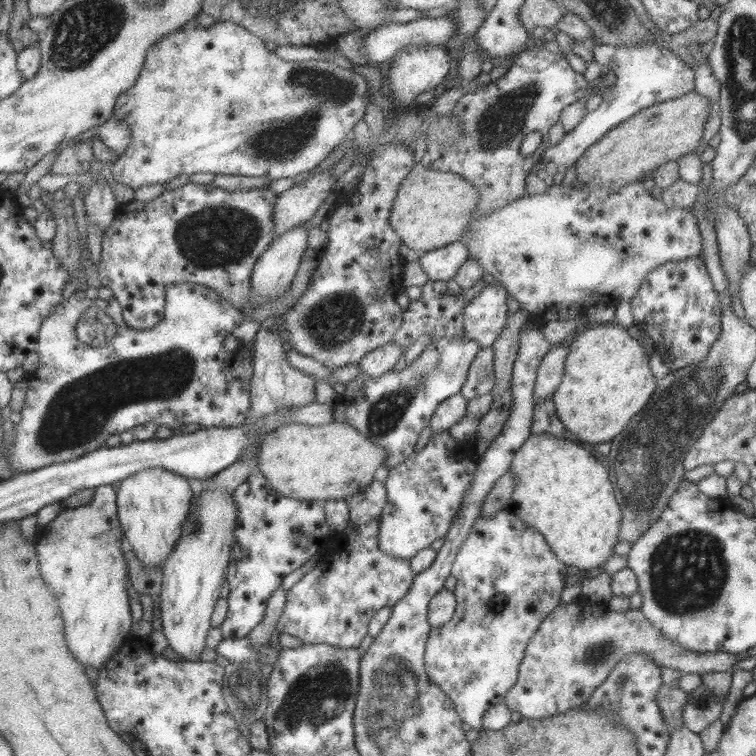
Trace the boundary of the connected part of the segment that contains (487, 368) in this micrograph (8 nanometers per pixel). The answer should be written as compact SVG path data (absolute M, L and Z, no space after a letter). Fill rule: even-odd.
M480 347L469 366L465 382L460 391L460 394L467 401L490 393L493 389L495 384L493 360L494 351L492 347Z

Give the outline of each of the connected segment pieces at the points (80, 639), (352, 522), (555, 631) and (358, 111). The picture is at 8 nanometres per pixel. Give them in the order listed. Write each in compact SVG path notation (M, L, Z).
M111 485L94 488L93 499L87 505L66 508L44 528L35 539L35 556L43 582L55 594L60 616L64 624L64 639L69 652L84 667L103 669L121 644L130 636L131 612L125 593L127 565L123 551L127 550L123 529L116 515L116 493Z
M373 480L359 492L345 496L347 526L343 528L341 548L331 560L319 562L286 590L286 602L276 630L307 644L329 644L340 649L358 648L367 634L368 622L381 608L393 607L409 590L414 574L407 559L385 555L377 545L380 514L386 502L384 484Z
M574 602L569 605L561 603L541 621L539 628L529 639L523 658L520 660L518 677L513 686L507 690L503 703L509 710L518 712L523 719L542 719L565 713L567 709L587 702L587 698L607 678L615 663L635 651L645 653L659 668L675 669L680 674L727 672L737 662L737 658L731 653L695 653L681 648L679 644L673 644L667 636L663 636L657 628L653 628L643 613L637 609L617 612L597 608L592 602L591 606L587 606L585 602Z
M196 18L187 20L184 28L175 28L175 32L163 36L151 48L147 48L143 66L139 70L139 76L135 78L127 90L119 93L114 101L111 115L117 115L128 125L130 129L129 145L119 158L112 164L108 176L115 182L129 186L131 190L137 190L140 186L149 184L164 184L179 174L197 174L197 172L208 172L211 174L230 174L233 176L262 176L269 180L277 178L291 178L301 172L308 173L313 170L317 163L321 162L329 152L339 146L345 138L350 137L351 130L357 120L363 116L366 105L369 105L369 94L367 93L367 82L363 75L341 68L334 62L323 59L311 59L301 62L287 62L281 60L275 53L269 51L258 36L247 32L231 21L215 21L214 24L203 28L197 23Z

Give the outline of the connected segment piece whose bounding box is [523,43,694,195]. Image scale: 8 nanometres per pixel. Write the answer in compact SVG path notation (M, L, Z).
M597 43L593 46L592 60L601 64L605 71L611 71L616 81L611 89L611 97L603 99L569 132L562 136L562 140L554 146L547 147L539 156L525 176L523 191L525 195L541 194L551 185L557 185L563 180L566 170L584 155L586 148L595 144L601 136L614 129L624 120L633 116L639 110L655 103L683 96L694 90L694 72L689 65L683 63L668 45L645 43L641 46L623 47Z

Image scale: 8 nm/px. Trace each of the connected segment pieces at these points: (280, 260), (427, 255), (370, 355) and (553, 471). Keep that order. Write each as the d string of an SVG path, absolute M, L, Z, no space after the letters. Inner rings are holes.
M302 224L275 237L255 261L250 274L250 288L265 300L283 294L295 276L305 248L307 229Z
M461 240L449 243L441 248L419 253L419 267L434 281L451 280L459 266L469 258L467 247Z
M388 343L367 352L356 366L360 369L359 373L375 378L393 369L402 357L404 357L404 350L395 344Z
M529 434L519 450L513 454L508 471L515 478L508 509L543 535L547 546L559 562L588 571L607 561L612 547L617 544L621 510L615 502L615 495L611 494L613 486L609 482L607 468L601 466L590 452L567 439L547 434Z

